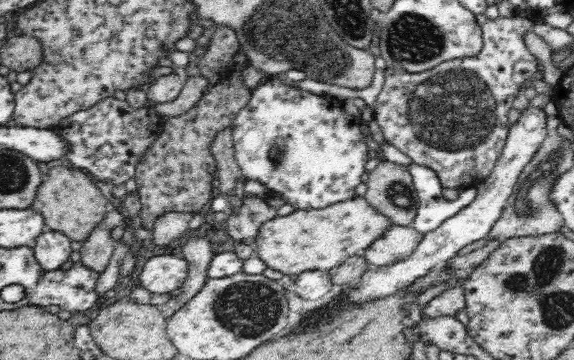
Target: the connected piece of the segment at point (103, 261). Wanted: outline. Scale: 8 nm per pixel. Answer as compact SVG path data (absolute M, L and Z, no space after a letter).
M95 226L80 248L81 264L101 274L113 255L115 243L110 229Z

